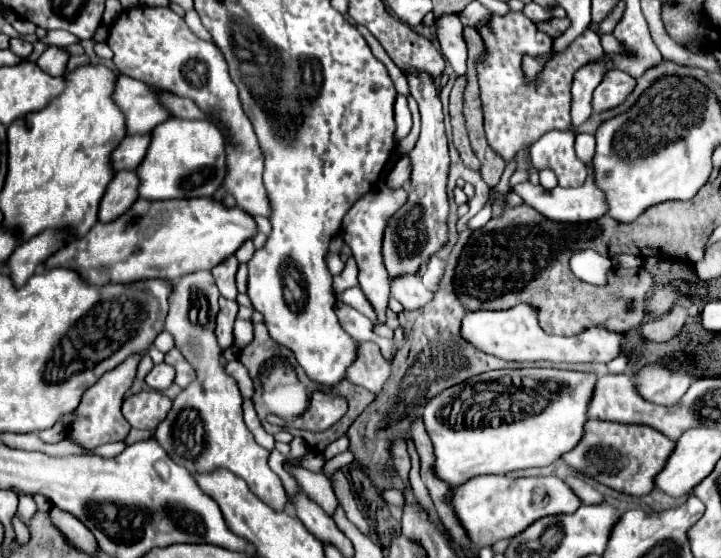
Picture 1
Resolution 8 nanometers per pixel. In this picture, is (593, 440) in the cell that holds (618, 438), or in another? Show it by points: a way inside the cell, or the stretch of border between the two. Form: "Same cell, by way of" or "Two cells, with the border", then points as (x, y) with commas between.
Same cell, by way of (605, 440)

